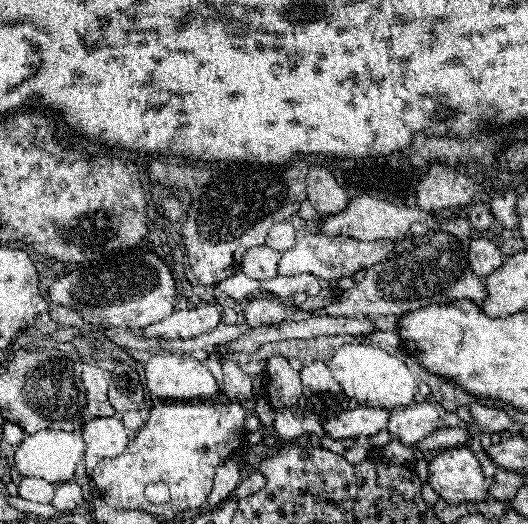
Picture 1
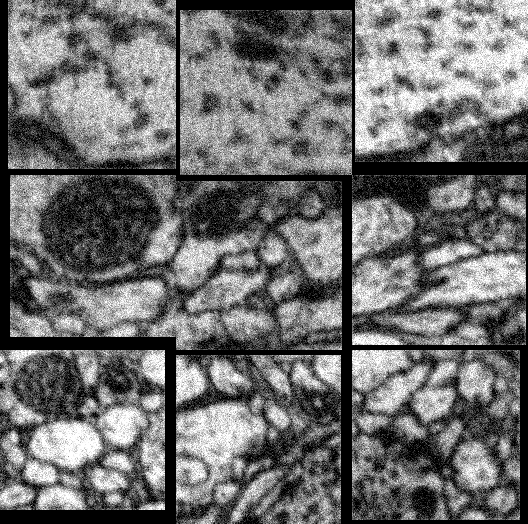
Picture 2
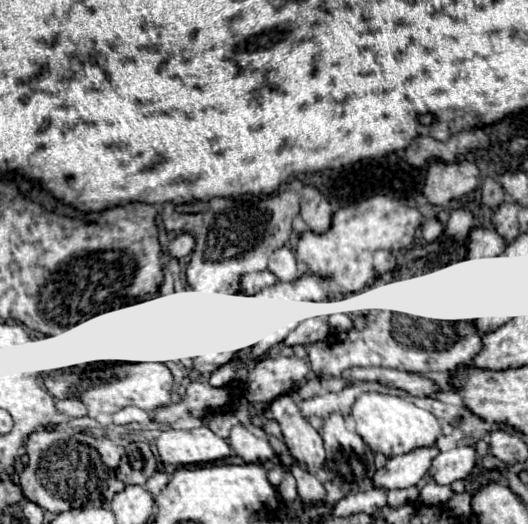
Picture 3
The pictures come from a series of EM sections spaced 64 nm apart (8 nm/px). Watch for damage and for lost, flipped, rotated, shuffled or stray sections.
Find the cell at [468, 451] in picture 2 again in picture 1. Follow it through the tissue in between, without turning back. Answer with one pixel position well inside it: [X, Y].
[456, 475]

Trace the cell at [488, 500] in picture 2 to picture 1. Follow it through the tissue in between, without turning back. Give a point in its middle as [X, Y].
[527, 503]

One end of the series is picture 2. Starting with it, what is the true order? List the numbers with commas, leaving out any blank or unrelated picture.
2, 3, 1

